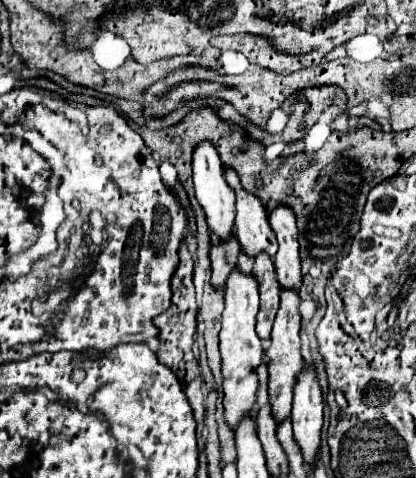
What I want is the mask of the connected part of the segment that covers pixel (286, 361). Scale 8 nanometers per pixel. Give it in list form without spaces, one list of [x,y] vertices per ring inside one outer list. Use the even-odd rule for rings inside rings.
[[[281,290],[281,306],[271,330],[271,342],[269,348],[265,350],[267,356],[267,392],[269,392],[269,404],[271,404],[271,414],[275,418],[275,424],[279,426],[285,418],[289,418],[291,410],[291,400],[293,400],[293,386],[297,380],[297,374],[303,370],[303,358],[301,358],[301,338],[299,338],[299,294],[295,290]]]

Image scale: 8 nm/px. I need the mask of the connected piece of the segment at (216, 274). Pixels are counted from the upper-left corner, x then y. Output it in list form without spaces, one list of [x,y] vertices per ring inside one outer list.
[[[233,236],[227,242],[217,242],[211,246],[211,264],[213,264],[213,288],[223,290],[225,288],[225,278],[237,268],[237,256],[241,252],[241,246],[237,238]]]

